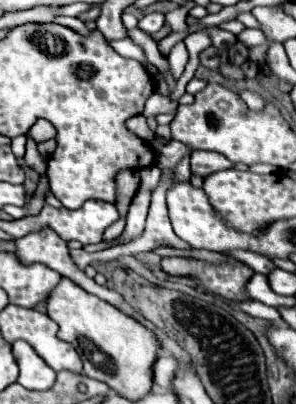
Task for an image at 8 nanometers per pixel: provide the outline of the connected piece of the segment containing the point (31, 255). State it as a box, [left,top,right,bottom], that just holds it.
[16,232,126,312]

